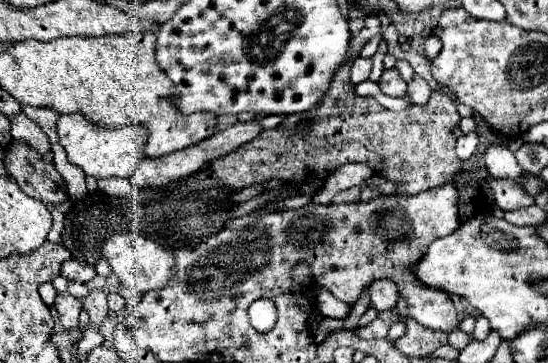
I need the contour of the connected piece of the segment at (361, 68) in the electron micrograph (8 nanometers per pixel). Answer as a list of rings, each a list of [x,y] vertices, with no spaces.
[[[355,60],[353,70],[351,70],[351,82],[359,84],[367,80],[369,74],[371,74],[371,60]]]

